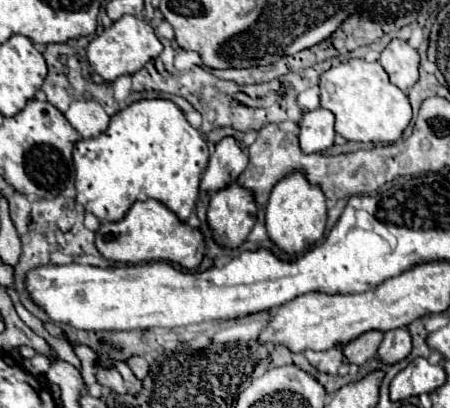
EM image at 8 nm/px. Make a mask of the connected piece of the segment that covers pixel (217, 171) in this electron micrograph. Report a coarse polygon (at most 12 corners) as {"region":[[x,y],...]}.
{"region":[[223,137],[201,177],[219,191],[247,167],[247,151]]}

